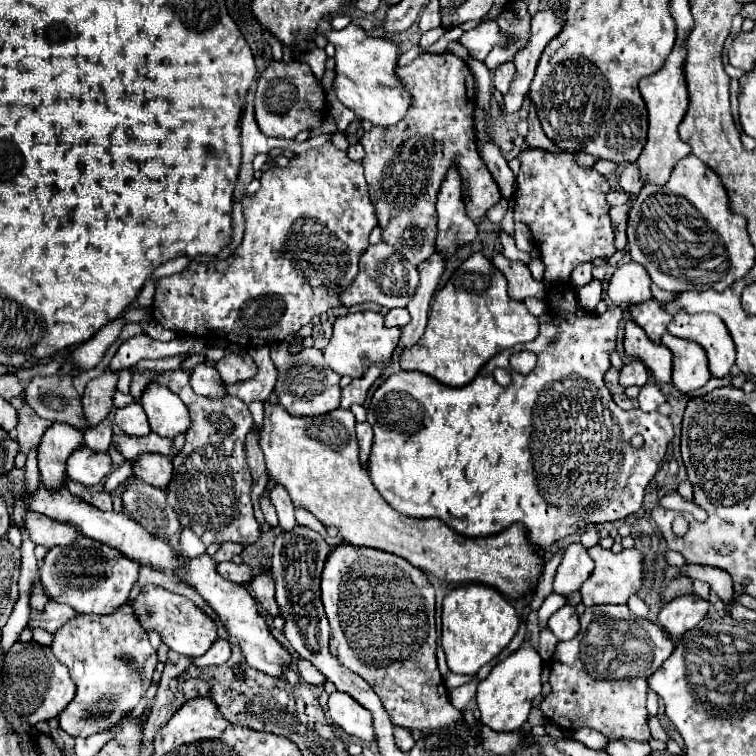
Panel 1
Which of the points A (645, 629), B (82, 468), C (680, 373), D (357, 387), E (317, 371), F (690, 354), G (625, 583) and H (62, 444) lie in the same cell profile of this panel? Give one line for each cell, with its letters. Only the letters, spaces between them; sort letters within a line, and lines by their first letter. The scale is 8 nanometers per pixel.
A
B
C F
D
E
G
H

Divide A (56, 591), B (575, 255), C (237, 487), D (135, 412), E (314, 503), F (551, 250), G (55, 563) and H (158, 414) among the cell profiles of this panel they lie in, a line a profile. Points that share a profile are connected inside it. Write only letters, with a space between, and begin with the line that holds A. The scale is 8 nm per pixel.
A G
B F
C
D
E
H

